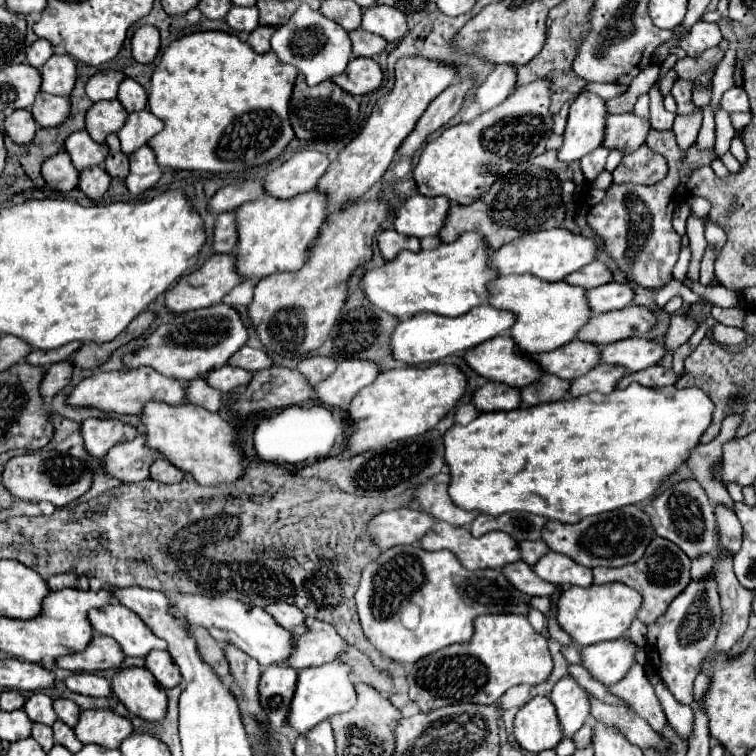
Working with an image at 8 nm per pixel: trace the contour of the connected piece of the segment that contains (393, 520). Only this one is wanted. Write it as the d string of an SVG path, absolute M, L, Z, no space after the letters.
M400 508L374 516L368 524L372 540L382 550L388 550L398 544L416 544L426 536L434 526L434 516L416 510L416 508Z

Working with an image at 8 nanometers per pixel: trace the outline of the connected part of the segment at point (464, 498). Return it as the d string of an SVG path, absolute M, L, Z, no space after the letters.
M630 384L624 390L614 390L612 394L586 394L578 396L572 400L558 400L554 404L538 404L534 408L522 406L512 412L484 412L480 414L474 422L462 426L454 424L446 434L444 434L444 460L450 466L450 496L456 506L462 510L476 510L482 514L490 516L500 516L504 512L534 512L538 516L546 516L550 520L560 520L564 524L574 524L586 516L610 512L614 508L622 508L628 504L638 504L642 500L648 500L650 496L656 494L656 490L666 482L672 474L678 472L678 468L690 458L690 452L700 444L702 434L706 428L712 424L712 414L714 414L714 402L702 392L700 388L676 388L676 386L666 386L666 388L648 388L642 384Z

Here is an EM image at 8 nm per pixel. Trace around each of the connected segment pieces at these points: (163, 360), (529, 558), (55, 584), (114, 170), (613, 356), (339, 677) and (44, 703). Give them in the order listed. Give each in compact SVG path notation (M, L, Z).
M218 304L218 306L210 306L210 308L202 308L202 310L192 310L188 314L178 316L174 322L170 324L162 324L158 326L150 338L146 338L144 346L134 352L134 354L126 354L124 362L126 368L140 368L140 366L150 366L154 370L158 370L164 376L174 376L178 380L196 380L196 378L206 378L212 370L222 368L224 364L228 364L230 356L236 354L244 344L248 342L248 328L240 318L240 312L232 306L226 304Z
M536 540L536 542L522 542L522 544L518 544L520 546L520 552L522 552L522 560L524 562L528 562L530 566L532 564L536 564L538 562L538 558L542 558L542 556L546 556L548 554L548 544L544 542L544 540Z
M72 572L56 574L54 578L48 580L50 590L62 590L62 588L82 588L82 590L86 590L88 586L90 584L88 584L86 576L78 576L78 574L72 574Z
M116 134L106 136L106 144L110 146L110 154L108 154L106 162L104 162L104 170L106 170L112 178L124 180L130 170L128 170L128 156L120 150L118 136L116 136Z
M626 338L602 348L602 362L626 366L630 372L656 366L664 356L666 348L658 340L648 338Z
M340 660L320 664L314 668L304 668L298 676L296 684L296 694L292 700L292 710L290 710L290 726L296 728L300 734L306 734L306 730L314 728L318 722L352 710L356 704L356 688L352 682L352 668Z
M36 692L26 700L24 712L28 714L28 718L32 722L40 722L40 724L46 724L46 726L52 726L58 718L54 708L52 708L52 698L42 694L42 692Z

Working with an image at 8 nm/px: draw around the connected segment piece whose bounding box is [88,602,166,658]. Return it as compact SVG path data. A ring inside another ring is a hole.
M120 602L100 610L90 610L88 616L92 628L98 634L114 638L126 656L146 658L152 650L166 650L166 640L158 638L136 612L128 610Z

